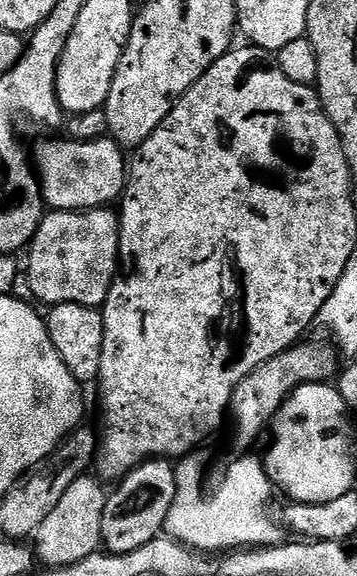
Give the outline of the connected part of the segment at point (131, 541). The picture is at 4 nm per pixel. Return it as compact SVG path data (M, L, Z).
M151 459L136 466L123 477L118 489L109 494L104 507L104 527L102 544L105 552L128 555L130 551L140 551L144 543L152 543L166 528L168 511L176 503L175 466L166 459Z

